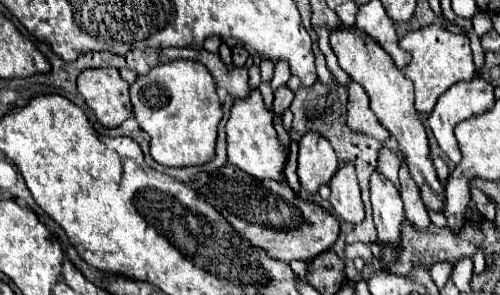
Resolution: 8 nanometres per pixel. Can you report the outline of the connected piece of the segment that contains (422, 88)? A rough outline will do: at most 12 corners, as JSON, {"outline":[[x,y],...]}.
{"outline":[[443,25],[409,31],[403,69],[429,115],[451,85],[475,75],[469,37]]}

